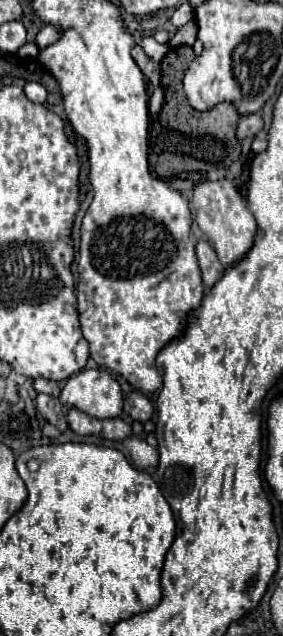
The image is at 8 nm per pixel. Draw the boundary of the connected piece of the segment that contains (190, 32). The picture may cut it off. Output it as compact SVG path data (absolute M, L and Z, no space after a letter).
M191 20L191 22L187 22L183 28L179 28L179 30L177 30L177 34L169 40L169 46L173 46L173 48L183 46L183 44L193 46L195 38L197 38L197 22L195 22L195 20Z

